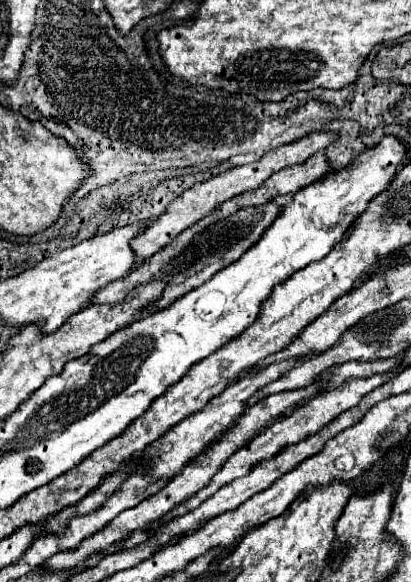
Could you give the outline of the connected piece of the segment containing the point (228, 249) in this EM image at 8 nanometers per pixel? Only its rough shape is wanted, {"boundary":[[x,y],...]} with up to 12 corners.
{"boundary":[[275,202],[239,208],[173,258],[161,298],[171,306],[239,260],[273,224]]}

